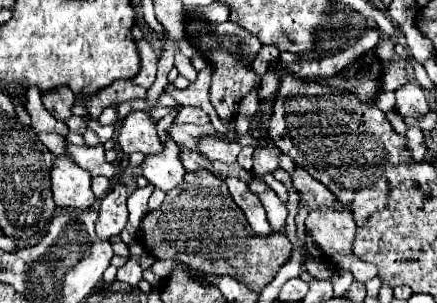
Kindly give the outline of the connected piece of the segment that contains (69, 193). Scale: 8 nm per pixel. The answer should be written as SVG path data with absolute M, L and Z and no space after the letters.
M67 157L55 159L51 183L57 207L89 209L97 201L91 191L91 173Z

